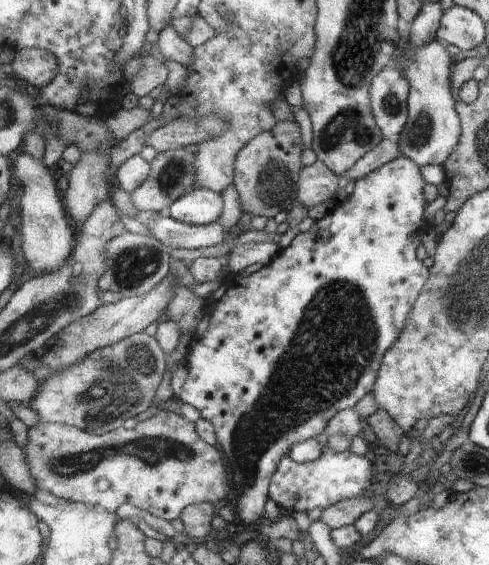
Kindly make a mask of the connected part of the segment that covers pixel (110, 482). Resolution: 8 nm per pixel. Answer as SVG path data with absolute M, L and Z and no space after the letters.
M168 409L137 424L135 428L119 428L108 434L98 435L68 424L42 421L29 428L28 444L24 454L30 472L38 482L38 490L52 492L61 500L76 501L91 506L102 506L117 513L126 503L172 522L183 518L188 506L196 503L222 502L228 494L228 476L224 472L222 454L215 446L206 444L191 421Z

